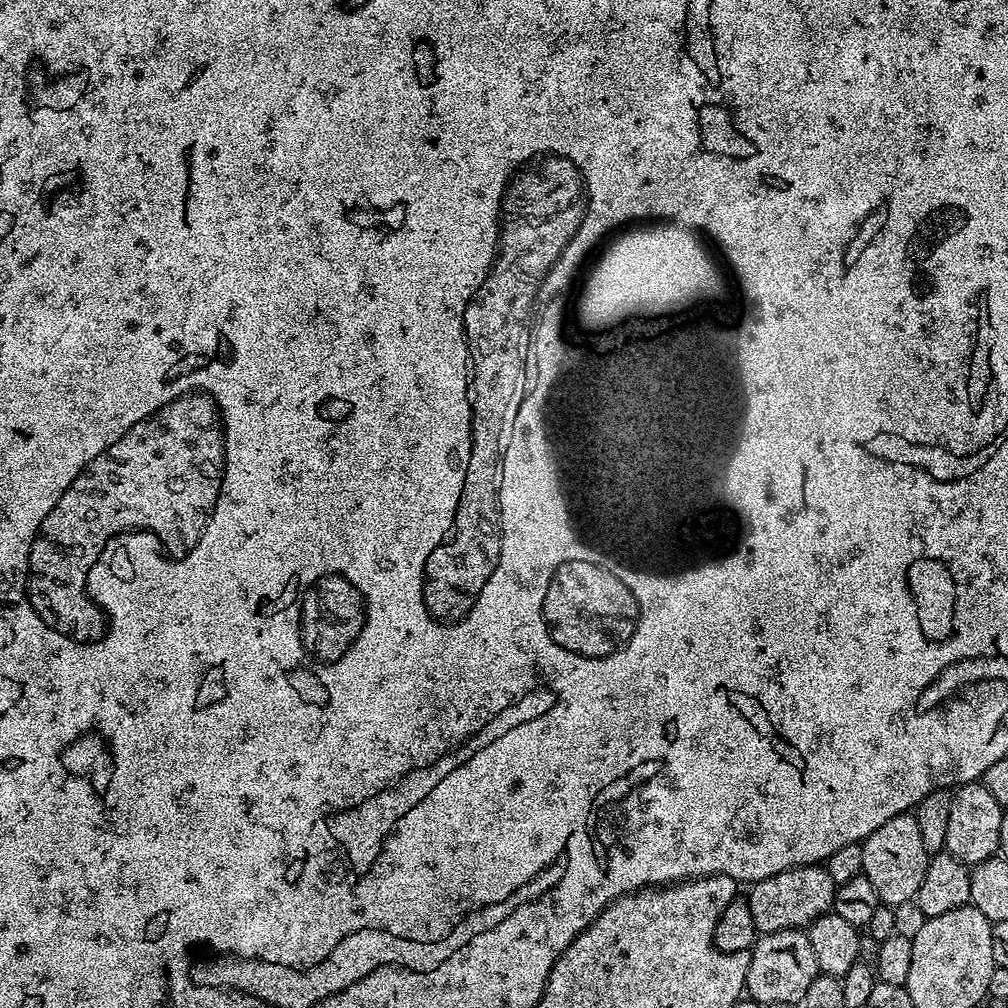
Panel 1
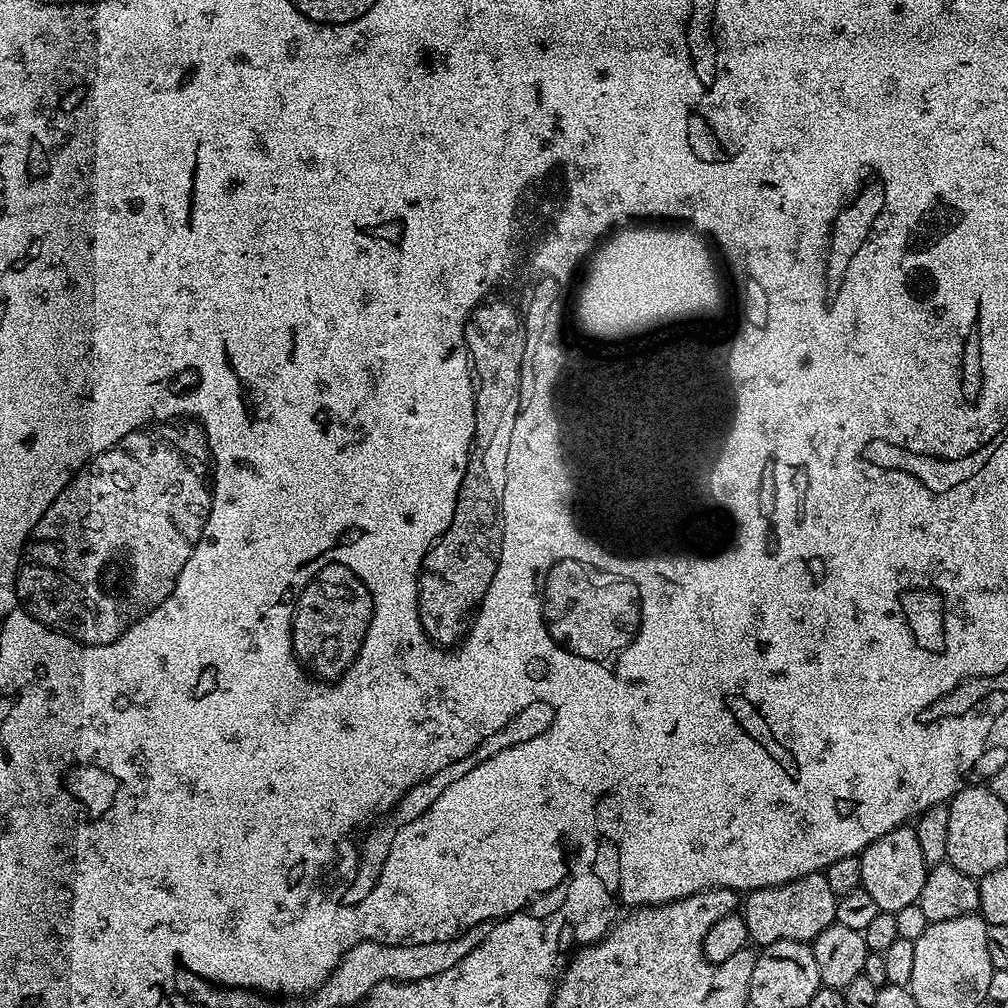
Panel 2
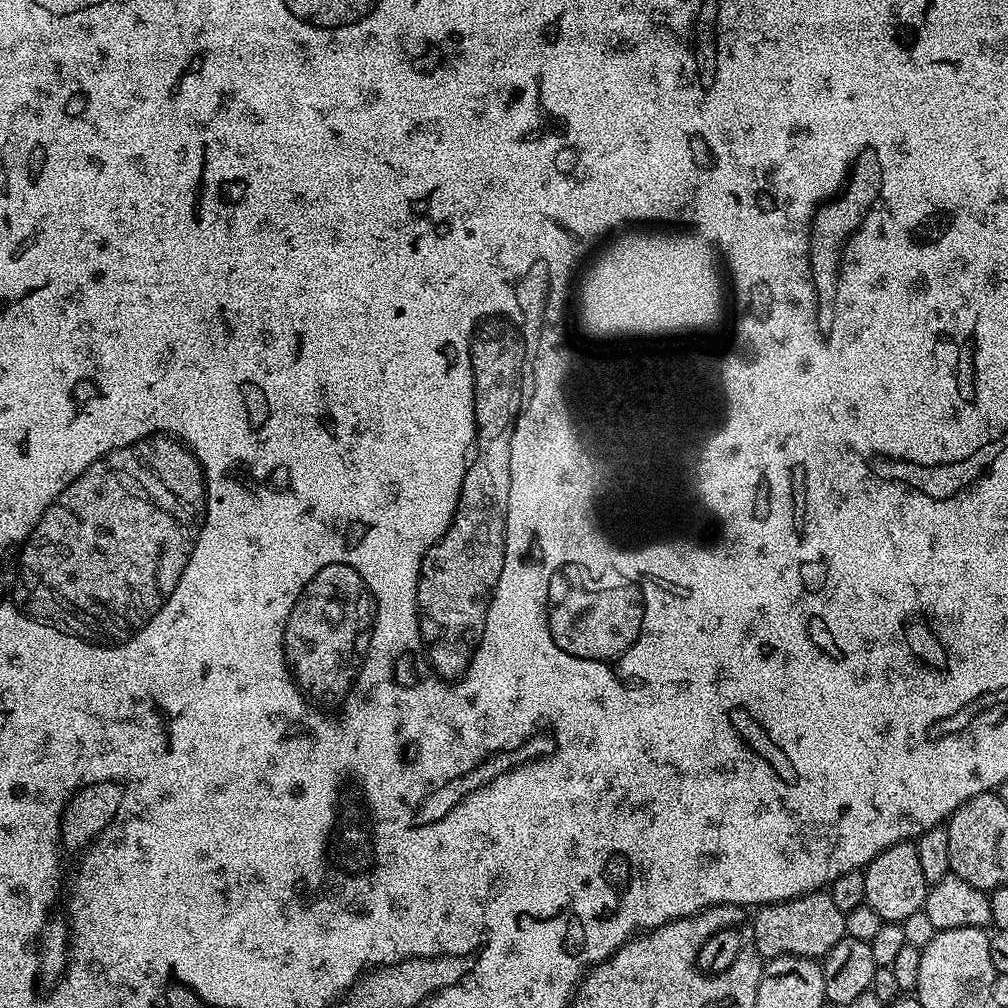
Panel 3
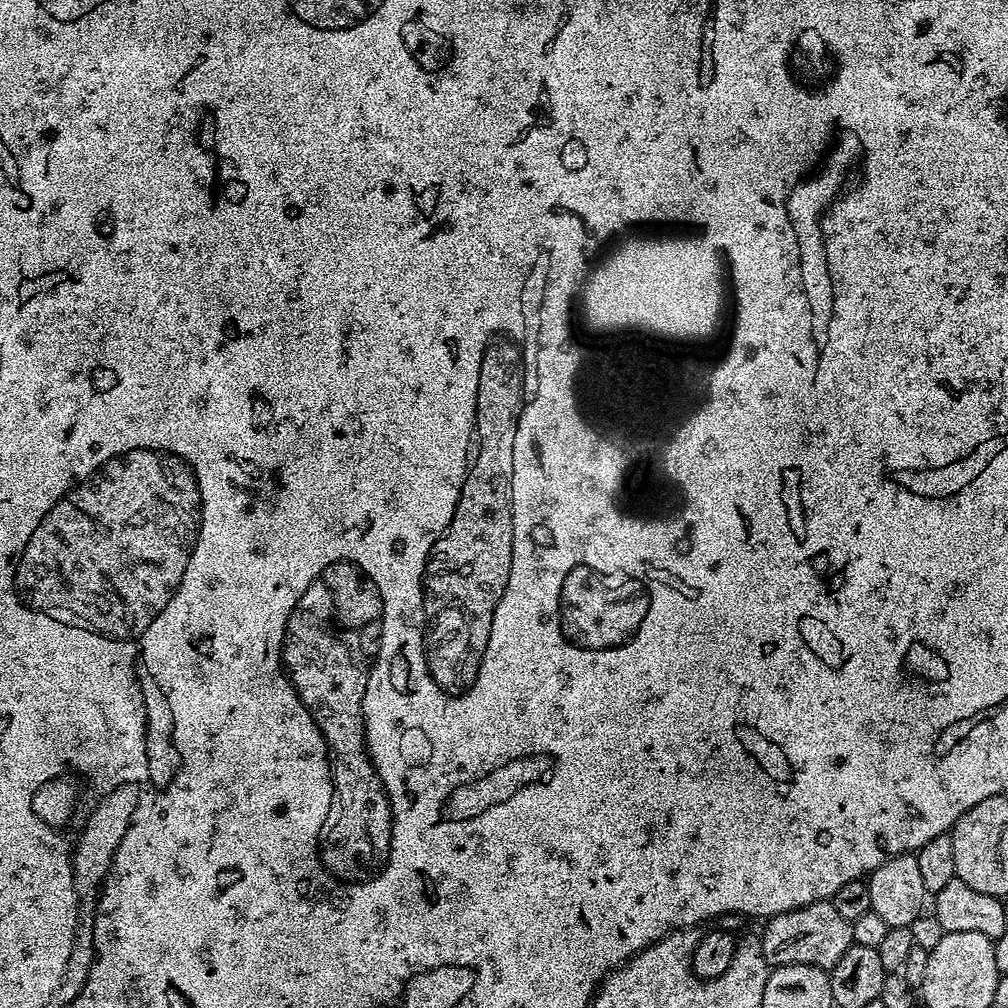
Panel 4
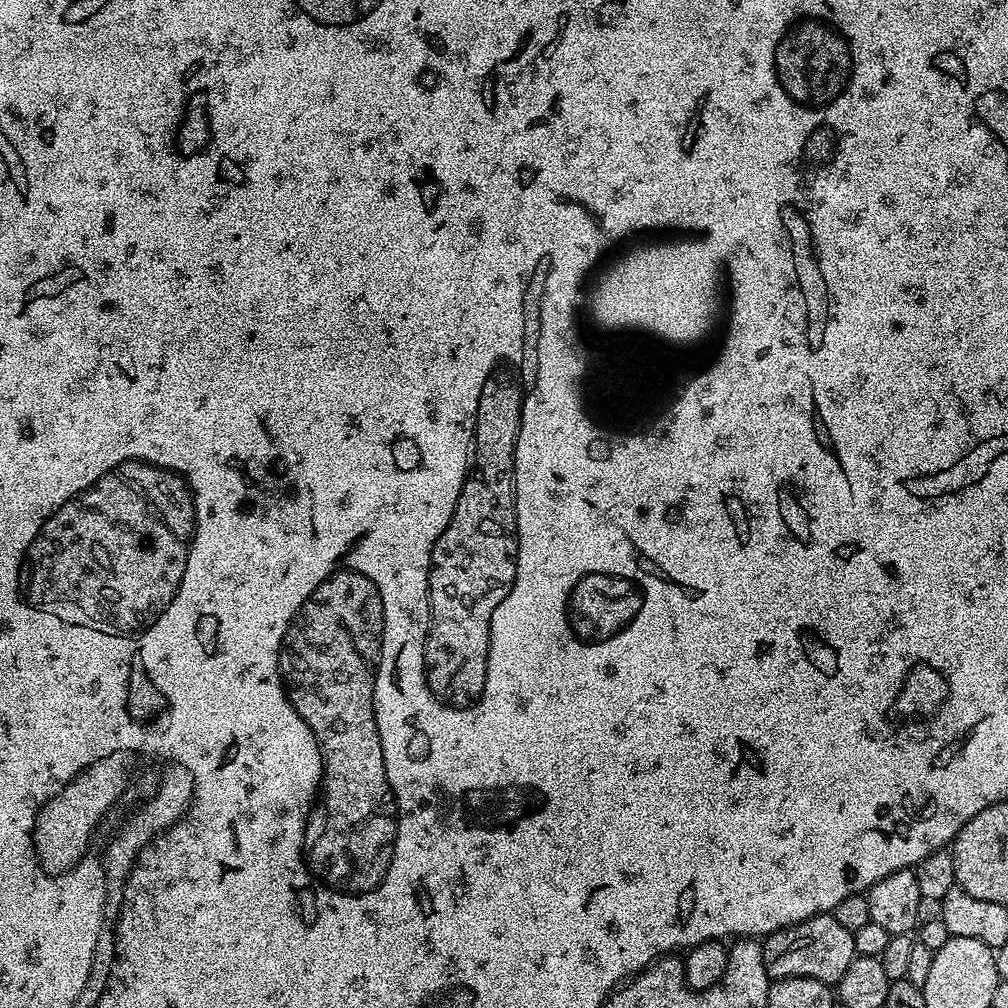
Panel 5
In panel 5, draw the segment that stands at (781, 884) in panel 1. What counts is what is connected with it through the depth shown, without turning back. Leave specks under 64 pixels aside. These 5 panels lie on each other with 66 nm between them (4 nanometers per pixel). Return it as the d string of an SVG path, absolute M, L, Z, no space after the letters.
M831 914L806 918L789 928L773 932L763 941L762 960L773 981L786 978L814 978L829 986L839 985L846 966L855 960L856 938L853 932L841 926Z

